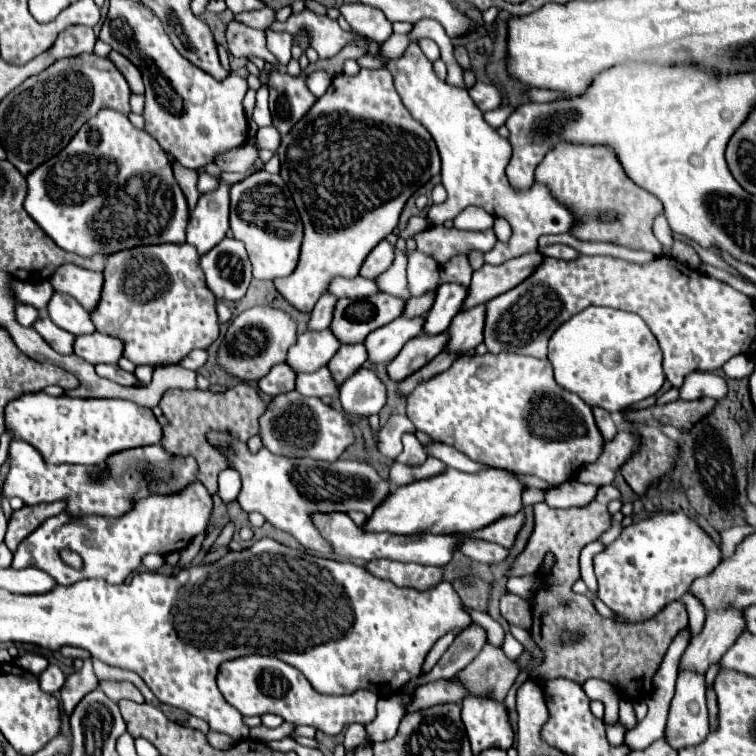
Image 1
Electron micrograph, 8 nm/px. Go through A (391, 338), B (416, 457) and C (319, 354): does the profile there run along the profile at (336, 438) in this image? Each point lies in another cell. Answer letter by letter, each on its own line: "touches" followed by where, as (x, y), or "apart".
A: apart
B: apart
C: apart

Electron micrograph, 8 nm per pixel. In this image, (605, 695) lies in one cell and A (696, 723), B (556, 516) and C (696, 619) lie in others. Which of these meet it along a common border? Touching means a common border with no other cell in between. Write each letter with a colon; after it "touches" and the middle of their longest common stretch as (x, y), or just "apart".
A: apart
B: touches (601, 679)
C: apart

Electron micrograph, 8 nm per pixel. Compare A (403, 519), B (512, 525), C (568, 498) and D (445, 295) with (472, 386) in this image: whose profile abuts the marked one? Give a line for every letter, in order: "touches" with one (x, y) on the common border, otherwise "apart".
A: touches (505, 469)
B: apart
C: touches (565, 482)
D: apart

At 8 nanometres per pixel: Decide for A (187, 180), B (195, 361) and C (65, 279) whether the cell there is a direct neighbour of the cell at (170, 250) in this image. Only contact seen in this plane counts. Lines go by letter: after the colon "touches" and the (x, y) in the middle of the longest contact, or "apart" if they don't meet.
A: apart
B: touches (189, 353)
C: touches (100, 293)

